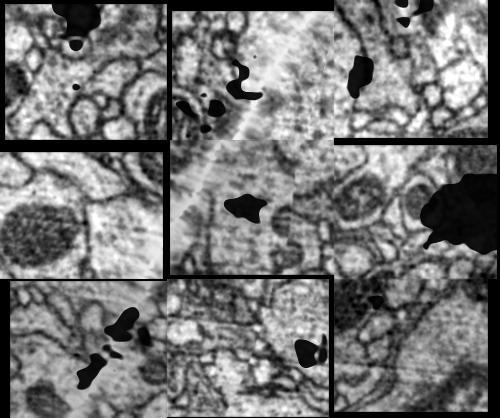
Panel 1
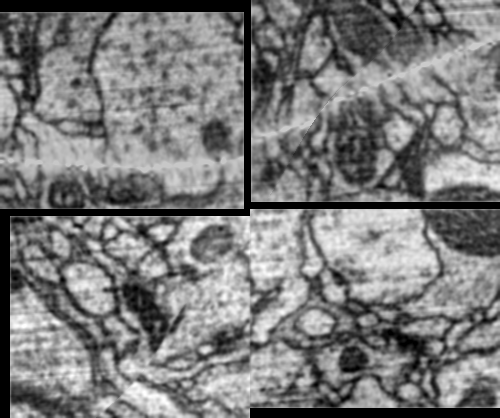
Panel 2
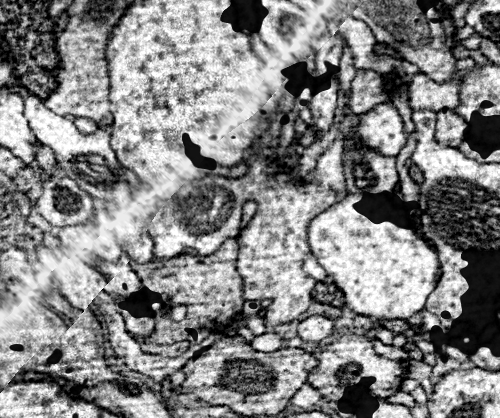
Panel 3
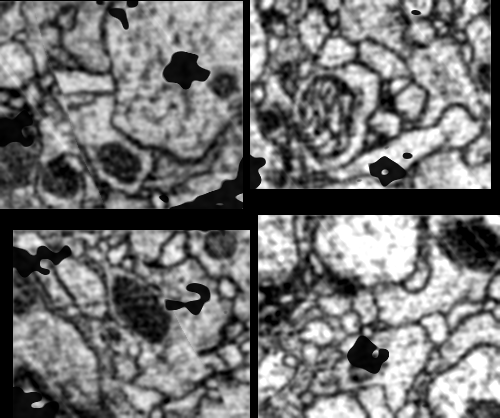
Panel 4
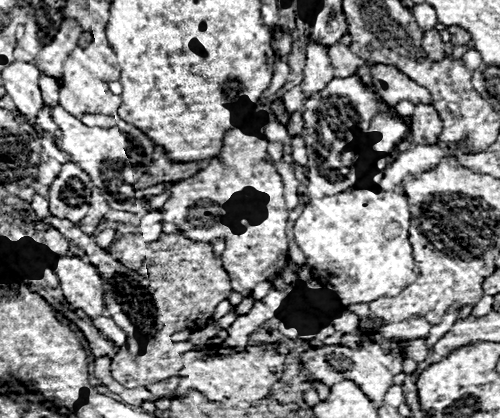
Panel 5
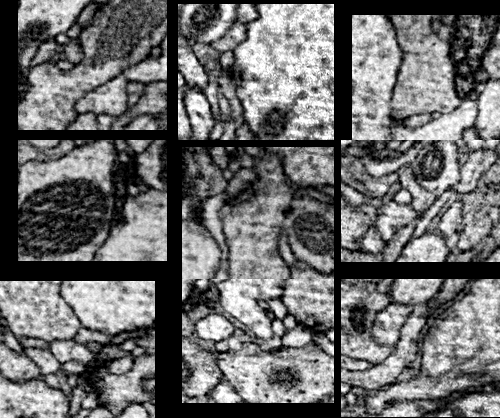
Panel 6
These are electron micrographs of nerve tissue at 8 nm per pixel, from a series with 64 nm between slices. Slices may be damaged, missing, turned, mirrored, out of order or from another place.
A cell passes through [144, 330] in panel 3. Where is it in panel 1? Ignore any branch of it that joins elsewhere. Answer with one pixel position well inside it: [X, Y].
[378, 325]

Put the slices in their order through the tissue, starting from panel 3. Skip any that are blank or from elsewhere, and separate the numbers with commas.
3, 6, 2, 5, 1, 4

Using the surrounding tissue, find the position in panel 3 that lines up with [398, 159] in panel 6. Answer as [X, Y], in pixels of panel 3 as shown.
[93, 193]

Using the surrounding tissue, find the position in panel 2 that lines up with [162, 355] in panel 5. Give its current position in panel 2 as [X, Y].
[183, 333]

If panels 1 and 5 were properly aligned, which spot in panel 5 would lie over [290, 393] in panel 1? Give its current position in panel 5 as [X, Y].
[192, 353]

